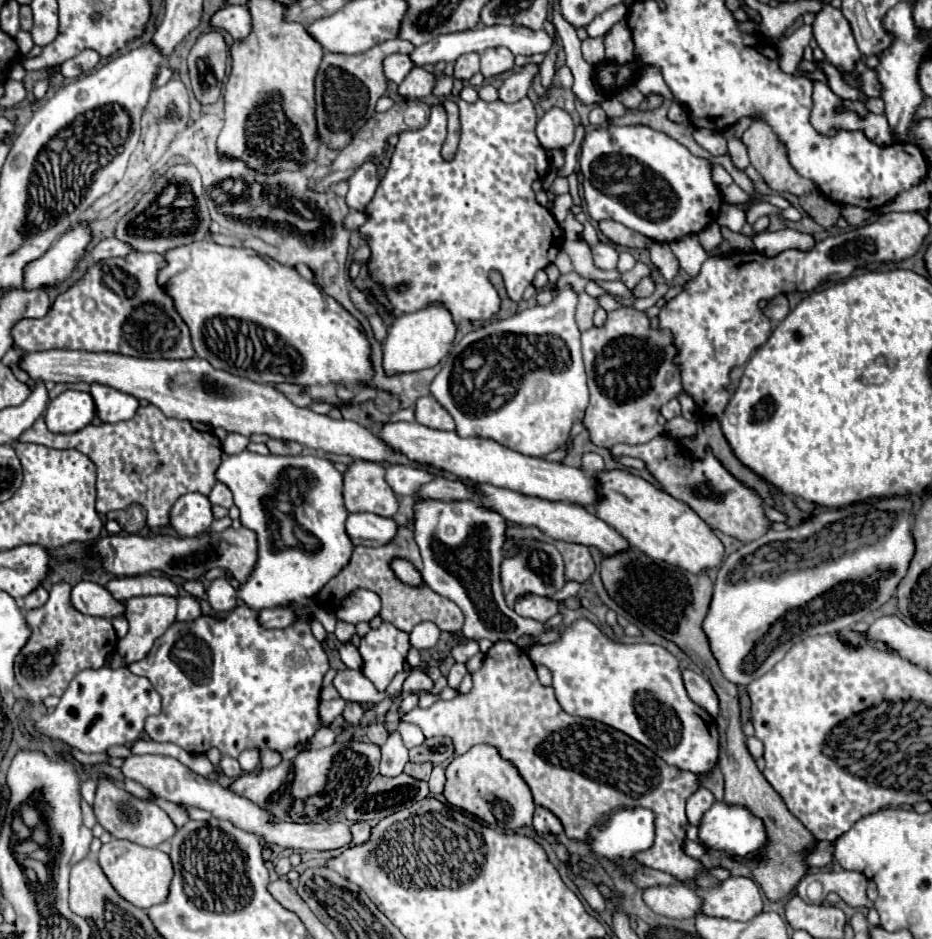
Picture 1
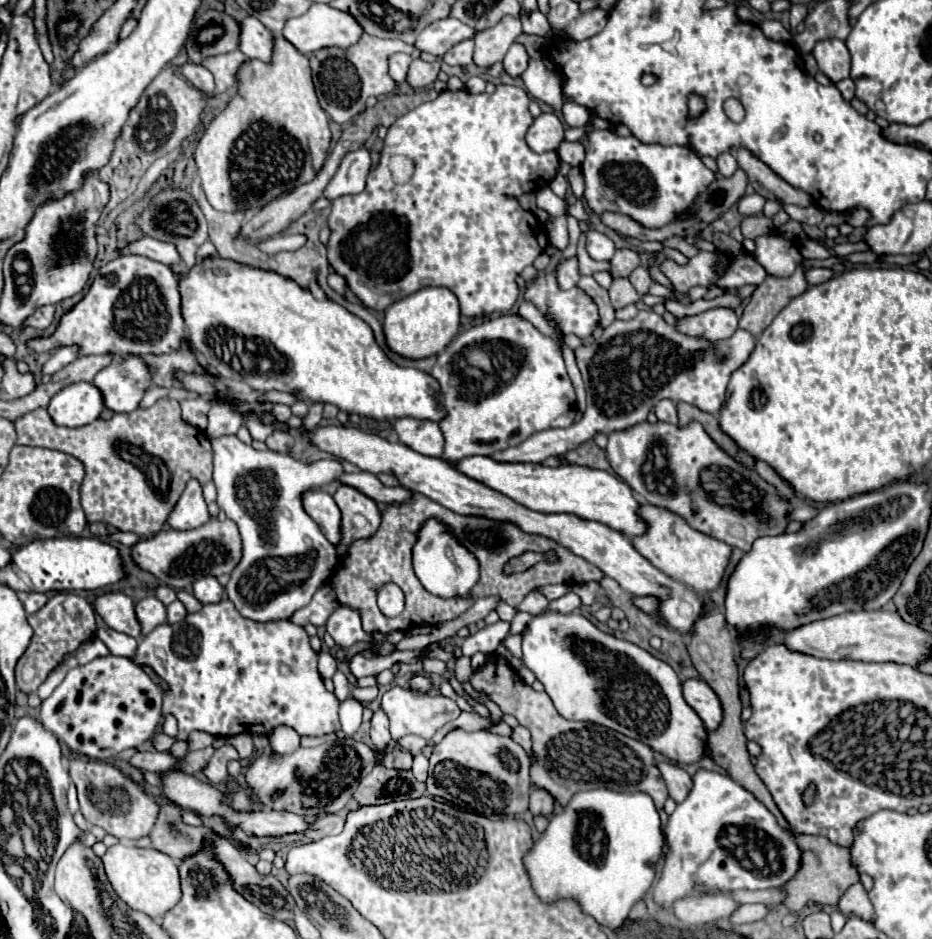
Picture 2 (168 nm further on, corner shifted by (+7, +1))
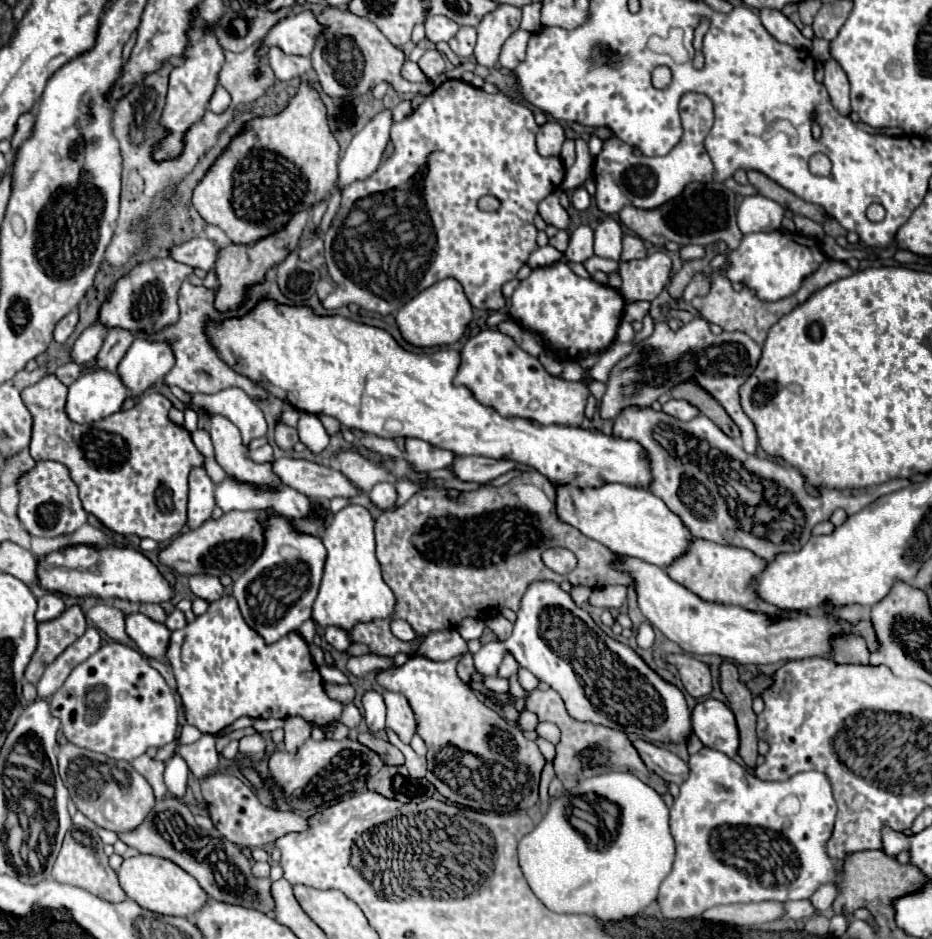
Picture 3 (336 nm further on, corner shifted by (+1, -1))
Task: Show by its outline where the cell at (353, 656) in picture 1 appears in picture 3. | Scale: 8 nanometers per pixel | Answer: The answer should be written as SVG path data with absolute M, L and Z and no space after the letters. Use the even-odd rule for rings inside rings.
M534 582L528 586L518 610L518 620L514 622L512 636L502 642L496 640L484 644L474 654L474 668L484 676L496 676L496 670L506 652L512 652L520 666L528 668L538 680L554 688L562 696L566 710L570 712L570 716L574 716L574 720L602 724L614 730L622 730L634 738L664 744L684 742L692 734L692 718L684 692L678 686L666 682L662 676L658 676L630 646L604 634L590 618L590 614L578 608L572 602L570 594L560 590L560 586L554 582Z

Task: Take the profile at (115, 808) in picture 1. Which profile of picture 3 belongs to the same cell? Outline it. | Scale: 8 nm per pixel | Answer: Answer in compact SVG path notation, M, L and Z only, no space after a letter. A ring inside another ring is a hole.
M64 744L58 750L58 764L60 776L70 790L74 804L100 828L118 834L130 832L130 828L138 828L138 824L150 814L150 808L154 808L154 792L150 784L128 762L116 762L102 754L82 750L80 746Z

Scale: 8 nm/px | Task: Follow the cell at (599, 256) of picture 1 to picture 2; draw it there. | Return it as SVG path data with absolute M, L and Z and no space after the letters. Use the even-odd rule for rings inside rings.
M588 230L586 232L586 250L590 258L594 260L612 260L612 254L616 248L614 248L614 242L606 234Z

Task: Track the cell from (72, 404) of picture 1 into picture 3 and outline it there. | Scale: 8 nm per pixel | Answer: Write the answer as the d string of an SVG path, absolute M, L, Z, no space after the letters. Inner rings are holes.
M96 370L68 386L66 414L78 424L102 420L120 410L128 392L116 372Z

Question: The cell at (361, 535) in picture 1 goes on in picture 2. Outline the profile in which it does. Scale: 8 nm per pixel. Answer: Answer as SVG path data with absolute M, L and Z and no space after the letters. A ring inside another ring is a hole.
M322 488L306 490L302 494L302 506L332 544L340 542L340 510L328 492Z

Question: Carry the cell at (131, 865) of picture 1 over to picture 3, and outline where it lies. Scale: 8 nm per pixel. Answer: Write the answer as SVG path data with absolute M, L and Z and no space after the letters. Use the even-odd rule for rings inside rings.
M138 854L138 856L126 858L118 868L118 880L130 900L134 900L138 906L146 910L152 910L164 916L190 918L208 900L206 892L198 886L198 882L188 872L184 872L178 864L158 856Z

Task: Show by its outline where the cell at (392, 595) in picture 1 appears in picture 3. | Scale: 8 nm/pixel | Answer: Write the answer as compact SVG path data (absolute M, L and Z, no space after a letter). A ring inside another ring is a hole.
M528 470L528 474L522 474L500 488L484 486L476 492L462 492L462 498L458 502L450 500L446 492L440 488L426 488L416 492L404 506L382 512L376 520L376 558L382 566L384 582L396 594L396 612L390 620L370 620L366 624L356 624L352 640L370 646L374 654L382 656L394 656L398 652L414 654L428 632L456 628L456 624L468 616L486 620L490 616L500 614L500 610L506 606L516 612L526 588L532 582L550 580L560 584L568 580L572 586L588 588L602 588L608 584L630 586L632 578L624 572L616 572L610 566L614 554L610 554L606 546L598 544L596 540L590 540L574 526L558 520L552 494L556 492L550 480L546 480L546 476L542 476L540 472ZM554 546L564 546L576 554L578 566L570 574L560 576L544 566L540 554L546 548ZM392 620L406 620L418 634L416 642L408 644L398 640L390 630Z

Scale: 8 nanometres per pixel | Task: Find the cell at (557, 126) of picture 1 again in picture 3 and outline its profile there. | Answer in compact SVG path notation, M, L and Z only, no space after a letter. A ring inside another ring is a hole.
M556 120L546 122L540 126L538 136L536 136L536 146L542 156L560 156L560 148L564 142L564 130Z

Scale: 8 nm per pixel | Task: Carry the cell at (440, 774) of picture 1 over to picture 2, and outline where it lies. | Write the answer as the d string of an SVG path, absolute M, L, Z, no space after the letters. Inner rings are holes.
M424 754L414 756L414 762L412 762L412 768L410 770L416 776L416 780L426 782L426 776L428 776L428 758Z

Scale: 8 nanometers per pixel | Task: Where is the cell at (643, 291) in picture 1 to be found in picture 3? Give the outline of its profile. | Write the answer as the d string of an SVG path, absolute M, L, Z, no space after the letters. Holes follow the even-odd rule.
M654 252L642 260L630 260L620 264L622 292L626 300L654 300L664 284L668 282L668 274L672 268L672 260L664 252Z

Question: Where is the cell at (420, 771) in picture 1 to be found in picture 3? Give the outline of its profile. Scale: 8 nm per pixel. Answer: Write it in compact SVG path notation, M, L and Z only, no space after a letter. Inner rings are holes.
M366 732L366 734L358 736L358 742L368 746L370 750L374 750L384 760L384 764L392 764L392 766L404 764L404 754L396 746L392 746L388 740L378 740L378 738L374 738L372 734Z

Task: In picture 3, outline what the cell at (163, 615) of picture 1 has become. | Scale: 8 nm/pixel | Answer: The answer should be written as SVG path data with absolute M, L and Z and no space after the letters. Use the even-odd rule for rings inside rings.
M140 604L140 612L152 618L154 622L164 622L166 620L166 610L160 604Z

